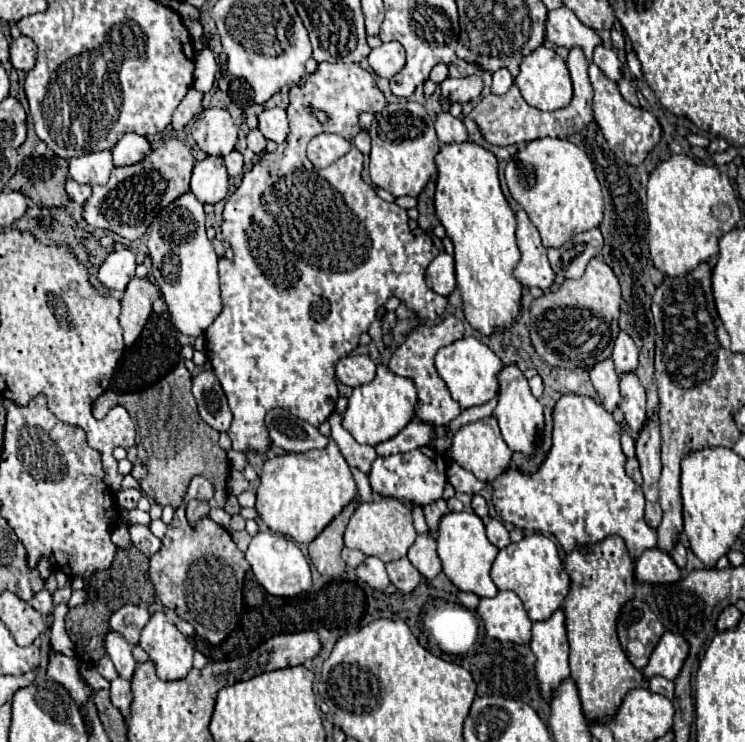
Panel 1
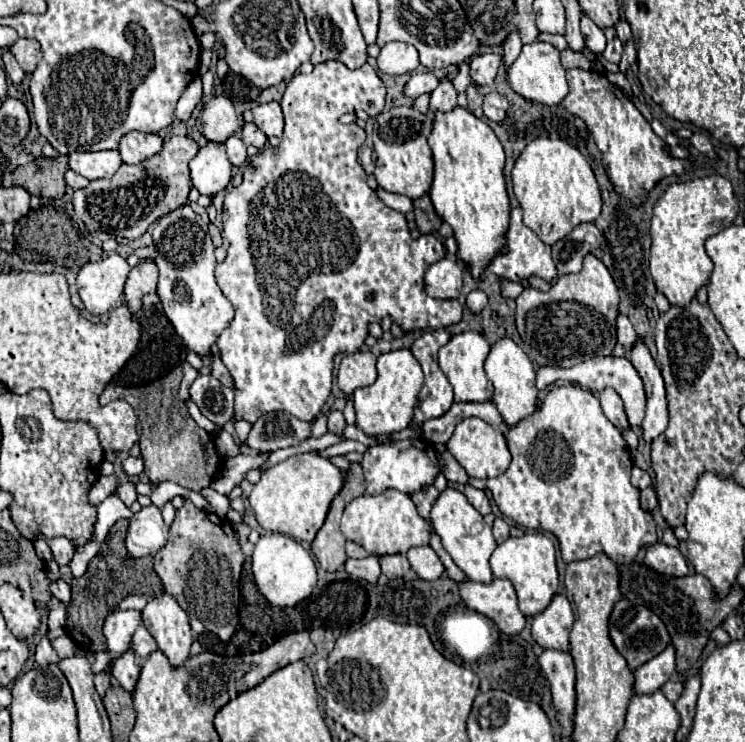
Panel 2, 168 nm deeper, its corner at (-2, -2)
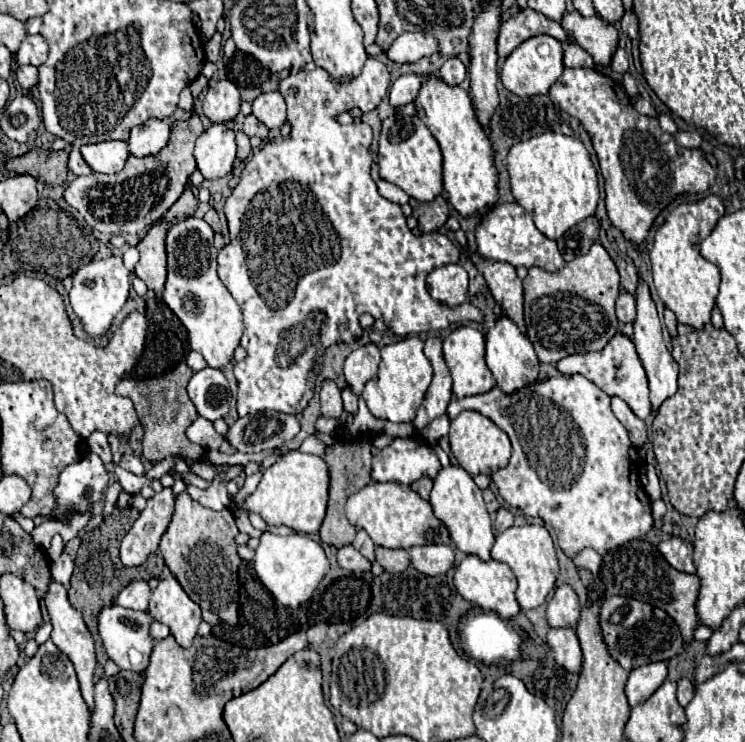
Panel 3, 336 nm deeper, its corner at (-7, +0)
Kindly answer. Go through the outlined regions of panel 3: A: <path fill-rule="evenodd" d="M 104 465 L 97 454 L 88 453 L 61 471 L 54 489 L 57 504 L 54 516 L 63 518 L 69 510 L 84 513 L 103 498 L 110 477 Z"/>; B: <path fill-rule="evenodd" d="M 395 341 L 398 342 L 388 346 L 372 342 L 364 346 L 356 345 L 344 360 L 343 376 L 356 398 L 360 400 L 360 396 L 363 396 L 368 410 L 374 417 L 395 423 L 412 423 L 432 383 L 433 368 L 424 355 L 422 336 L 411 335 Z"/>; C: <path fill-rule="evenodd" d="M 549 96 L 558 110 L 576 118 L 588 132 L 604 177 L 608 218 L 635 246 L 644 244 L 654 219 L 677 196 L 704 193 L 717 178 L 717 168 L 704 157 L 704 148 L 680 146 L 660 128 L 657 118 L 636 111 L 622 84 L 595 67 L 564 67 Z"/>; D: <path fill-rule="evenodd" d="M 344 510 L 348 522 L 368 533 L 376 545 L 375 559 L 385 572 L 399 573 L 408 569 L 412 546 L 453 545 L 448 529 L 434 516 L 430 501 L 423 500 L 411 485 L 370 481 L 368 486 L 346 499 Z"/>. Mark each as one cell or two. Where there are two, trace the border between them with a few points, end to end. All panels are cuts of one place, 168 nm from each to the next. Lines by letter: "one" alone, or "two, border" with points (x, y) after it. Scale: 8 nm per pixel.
A: one
B: two, border (380, 346), (377, 373), (364, 385), (361, 392), (362, 395)
C: one
D: two, border (376, 546), (381, 545), (409, 550)

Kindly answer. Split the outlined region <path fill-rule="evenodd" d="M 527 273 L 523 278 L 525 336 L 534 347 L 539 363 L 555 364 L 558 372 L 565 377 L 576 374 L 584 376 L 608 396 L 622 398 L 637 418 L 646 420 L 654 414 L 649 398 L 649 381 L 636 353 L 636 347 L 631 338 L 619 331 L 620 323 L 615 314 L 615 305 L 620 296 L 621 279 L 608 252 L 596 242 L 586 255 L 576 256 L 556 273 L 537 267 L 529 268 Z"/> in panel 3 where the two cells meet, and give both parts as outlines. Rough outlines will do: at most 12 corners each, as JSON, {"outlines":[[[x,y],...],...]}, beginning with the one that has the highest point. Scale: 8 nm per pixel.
{"outlines":[[[599,244],[523,278],[541,364],[619,331],[618,269]],[[631,338],[556,362],[580,374],[637,418],[654,414],[649,381]]]}

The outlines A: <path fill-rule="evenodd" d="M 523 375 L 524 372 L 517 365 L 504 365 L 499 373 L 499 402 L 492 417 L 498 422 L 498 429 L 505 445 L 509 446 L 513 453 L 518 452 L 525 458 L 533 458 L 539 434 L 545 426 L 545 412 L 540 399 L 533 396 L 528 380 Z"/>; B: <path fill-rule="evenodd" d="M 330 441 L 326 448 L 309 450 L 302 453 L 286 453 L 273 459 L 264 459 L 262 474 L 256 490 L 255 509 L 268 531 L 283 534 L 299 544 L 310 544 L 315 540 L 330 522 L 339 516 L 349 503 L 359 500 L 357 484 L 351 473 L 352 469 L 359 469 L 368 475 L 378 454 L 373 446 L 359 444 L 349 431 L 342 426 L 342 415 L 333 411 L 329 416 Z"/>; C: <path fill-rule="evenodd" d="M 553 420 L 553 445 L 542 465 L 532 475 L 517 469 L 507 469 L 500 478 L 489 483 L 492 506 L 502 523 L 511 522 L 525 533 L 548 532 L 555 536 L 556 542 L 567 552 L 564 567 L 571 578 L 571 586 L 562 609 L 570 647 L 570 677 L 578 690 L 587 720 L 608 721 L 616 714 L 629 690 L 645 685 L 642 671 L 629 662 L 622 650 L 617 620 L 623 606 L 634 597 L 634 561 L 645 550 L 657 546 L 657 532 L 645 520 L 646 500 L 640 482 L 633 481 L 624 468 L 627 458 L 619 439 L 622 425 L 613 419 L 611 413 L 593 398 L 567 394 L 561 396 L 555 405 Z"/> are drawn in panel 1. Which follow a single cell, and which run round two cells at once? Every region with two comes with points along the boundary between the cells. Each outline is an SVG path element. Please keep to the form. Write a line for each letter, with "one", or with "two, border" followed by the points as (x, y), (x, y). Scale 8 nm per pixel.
A: one
B: two, border (330, 440), (332, 439), (336, 443), (340, 453), (351, 469)
C: two, border (567, 553), (578, 545), (592, 544), (616, 533), (634, 560)

